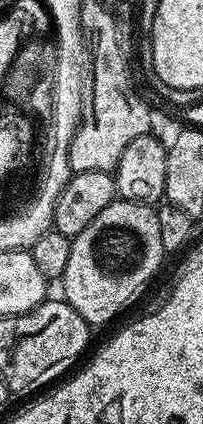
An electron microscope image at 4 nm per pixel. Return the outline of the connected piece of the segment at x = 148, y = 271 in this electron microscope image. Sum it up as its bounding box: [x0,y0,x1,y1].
[63,198,165,326]

